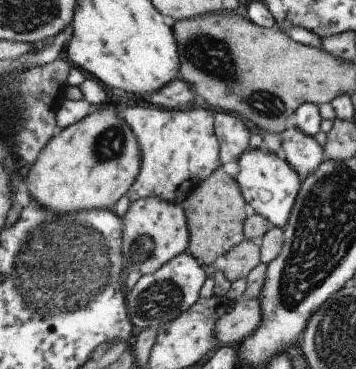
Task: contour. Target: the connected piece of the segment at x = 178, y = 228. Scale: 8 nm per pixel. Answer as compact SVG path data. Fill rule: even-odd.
M144 198L130 205L122 221L125 272L139 273L141 277L155 274L190 249L190 227L185 207L181 203L171 204L158 198Z

